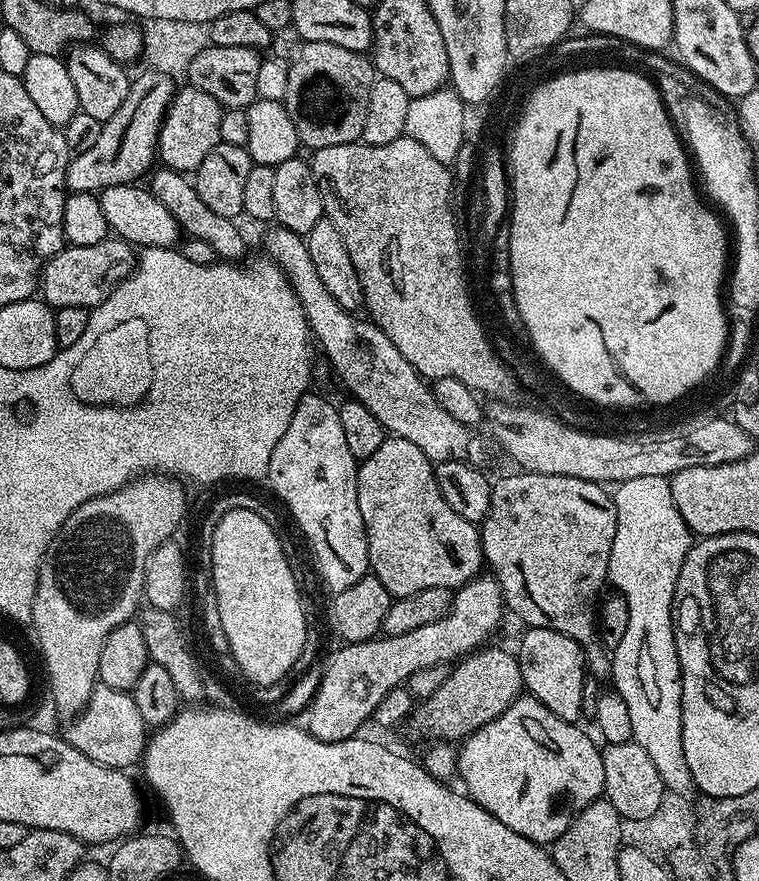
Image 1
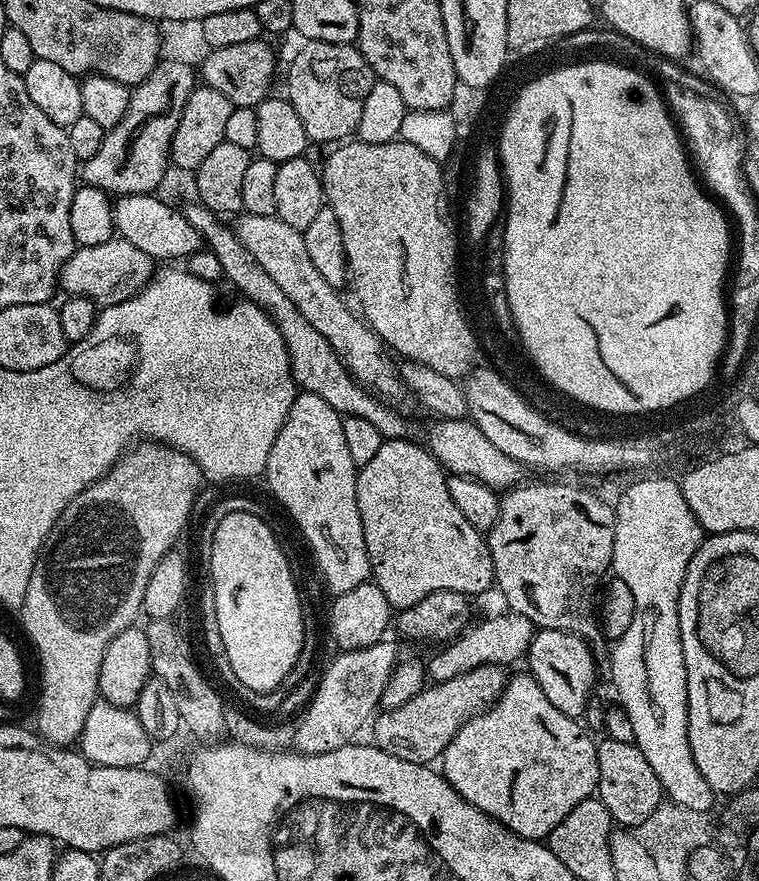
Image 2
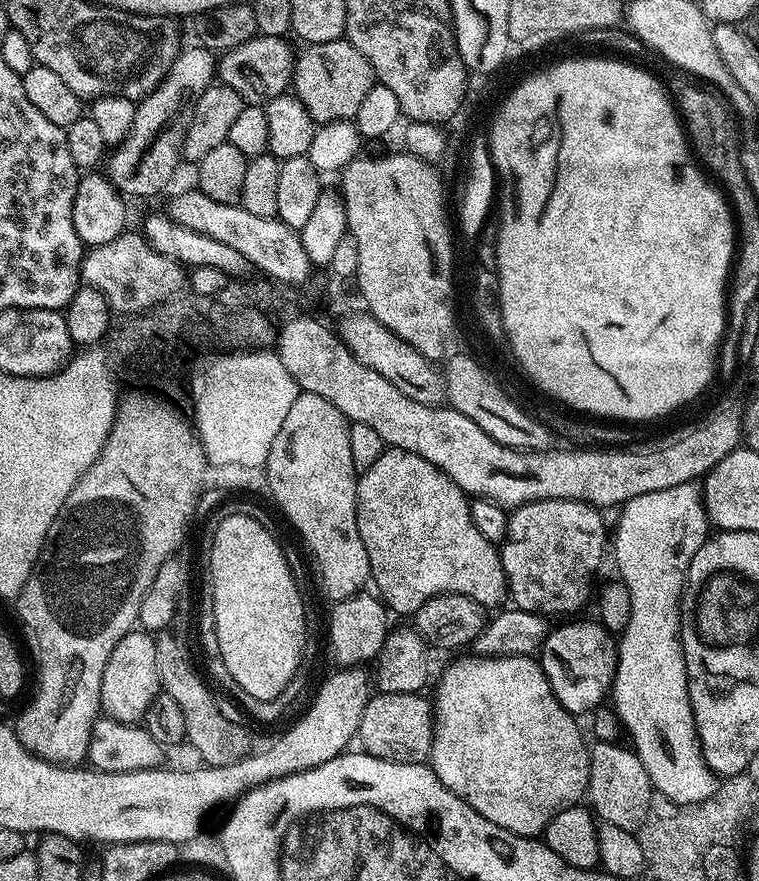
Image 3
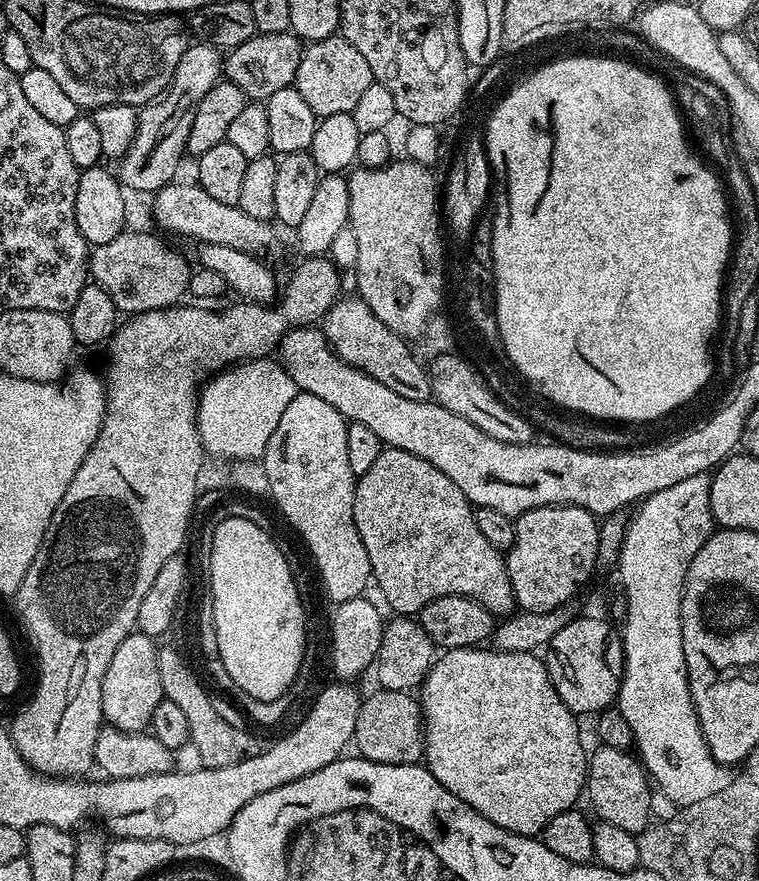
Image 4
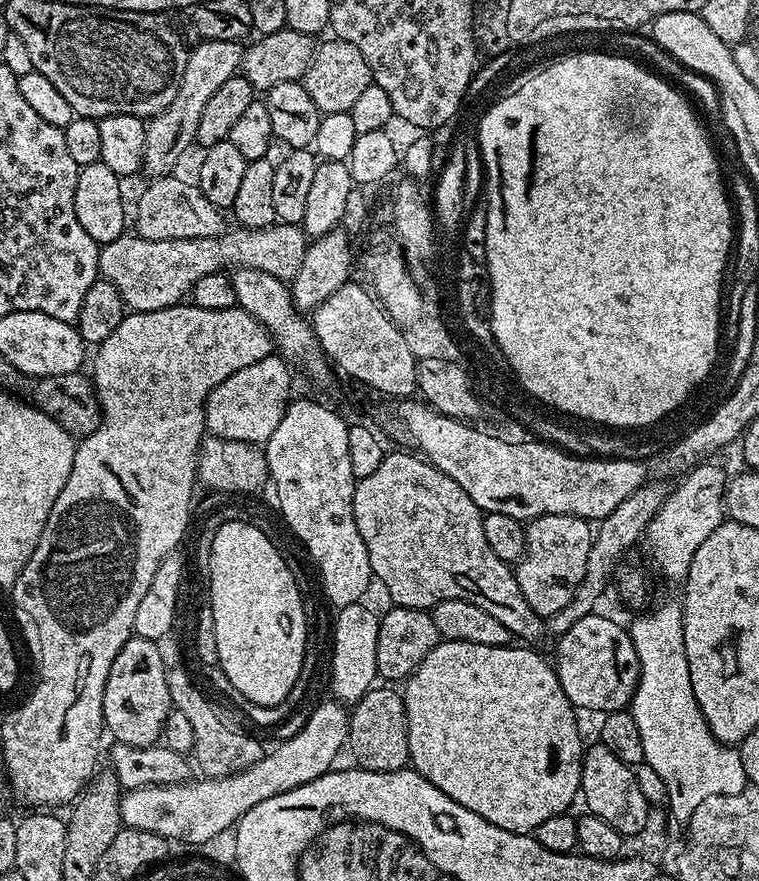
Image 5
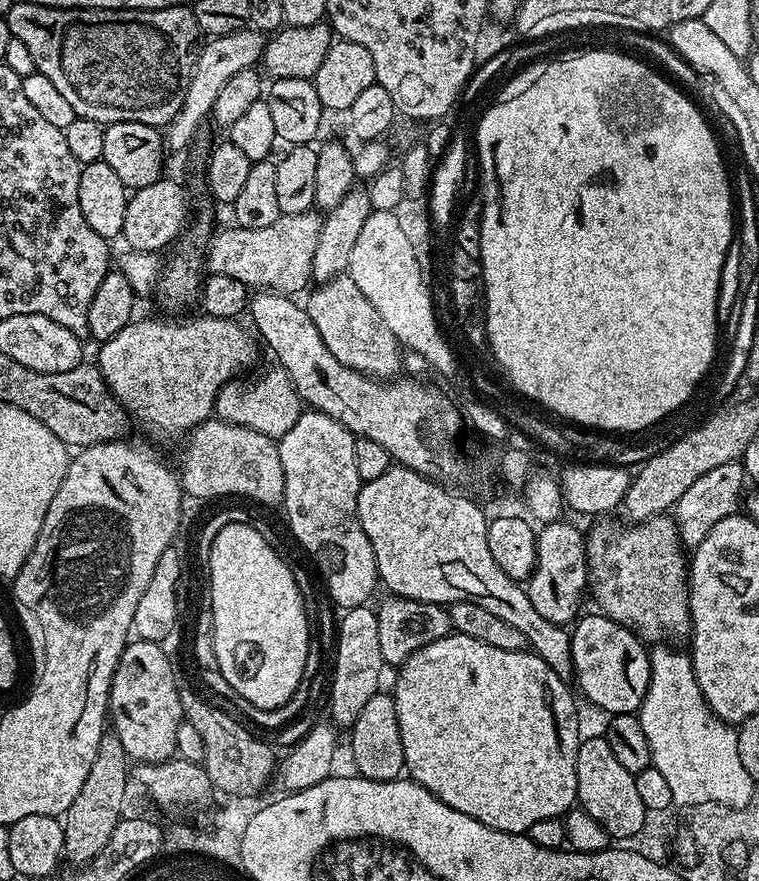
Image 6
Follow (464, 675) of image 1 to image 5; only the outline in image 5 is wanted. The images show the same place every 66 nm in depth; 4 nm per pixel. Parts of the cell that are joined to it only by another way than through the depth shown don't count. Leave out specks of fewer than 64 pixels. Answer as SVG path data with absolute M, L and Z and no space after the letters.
M373 686L363 698L351 705L348 718L347 747L350 749L350 752L352 748L353 754L356 755L355 763L361 768L374 770L375 772L397 772L399 768L409 767L410 764L408 758L408 719L404 709L404 697L397 689L396 692L392 689L395 687L380 687Z

